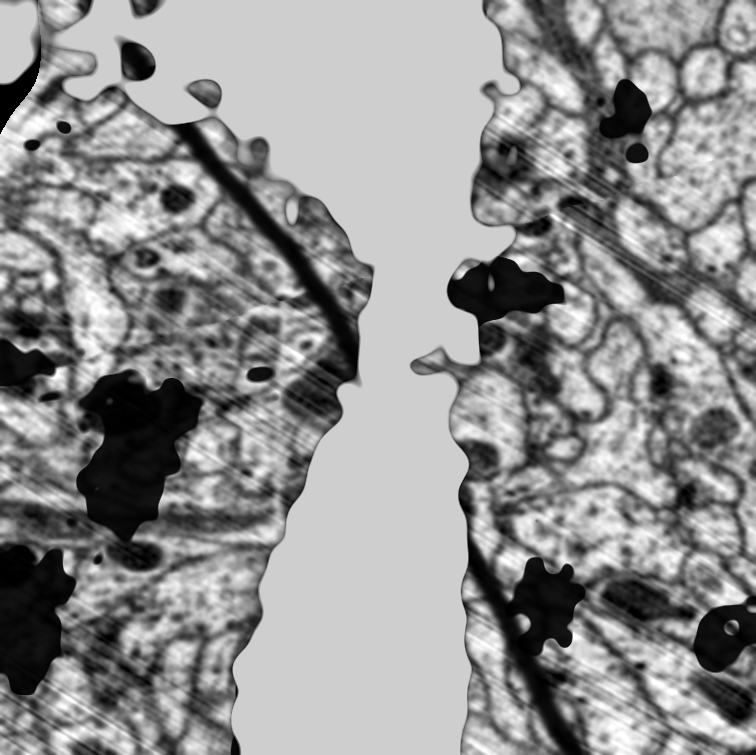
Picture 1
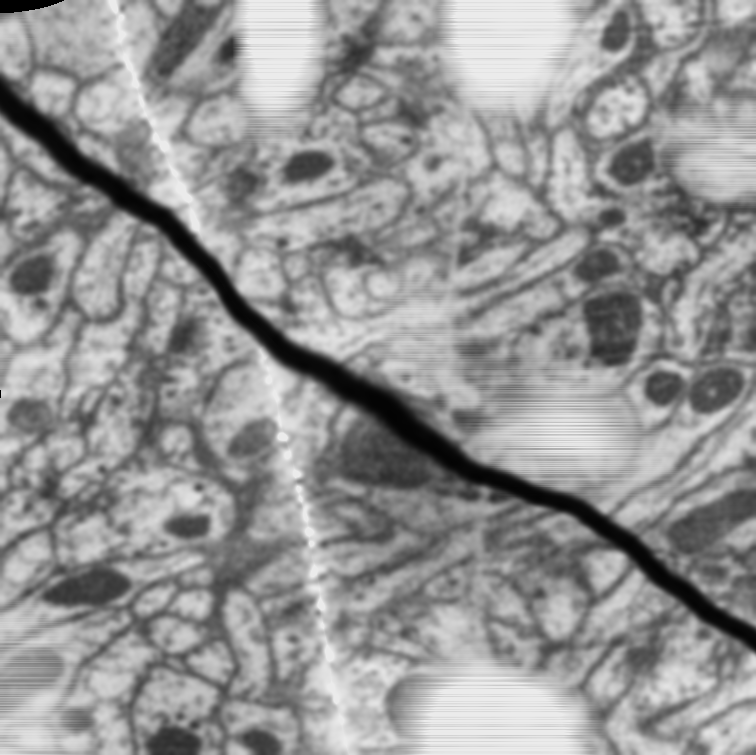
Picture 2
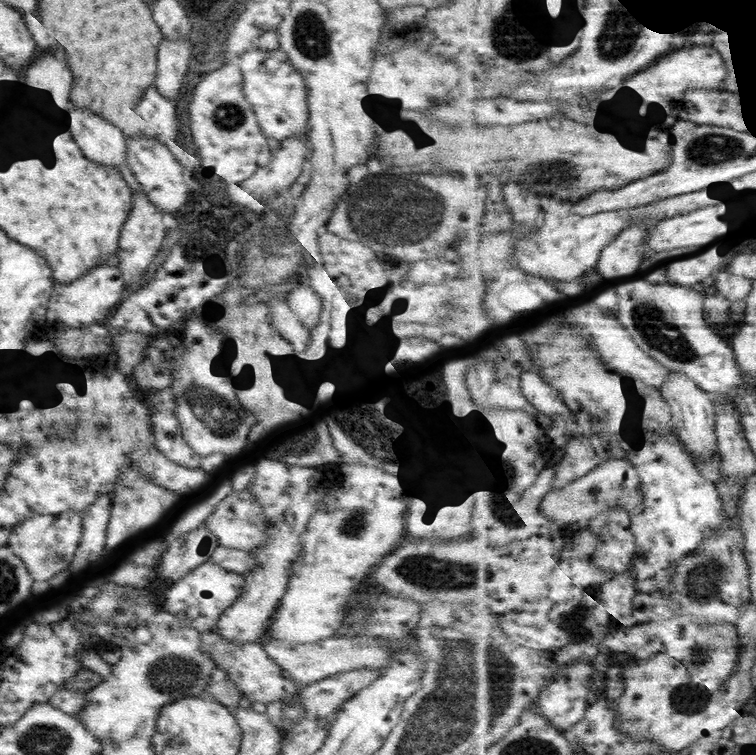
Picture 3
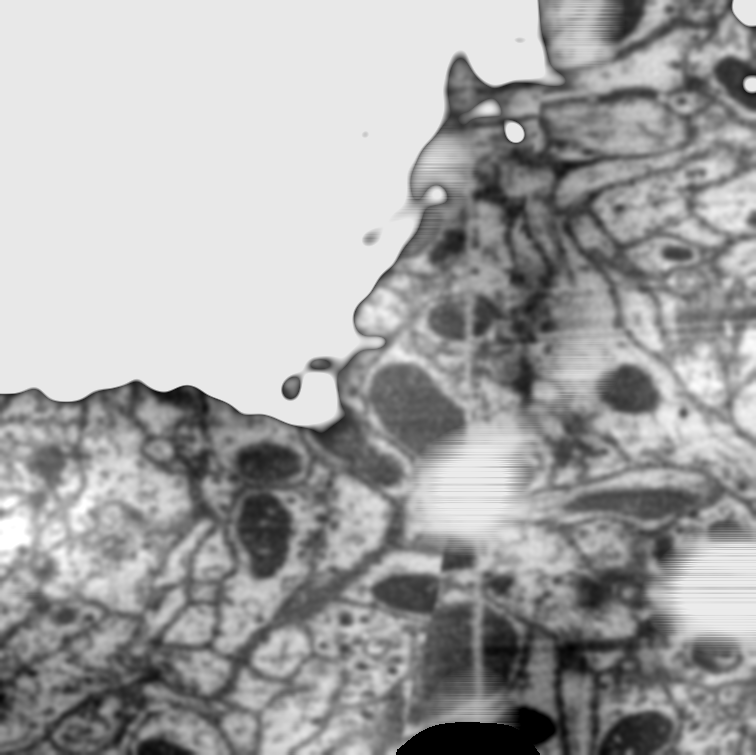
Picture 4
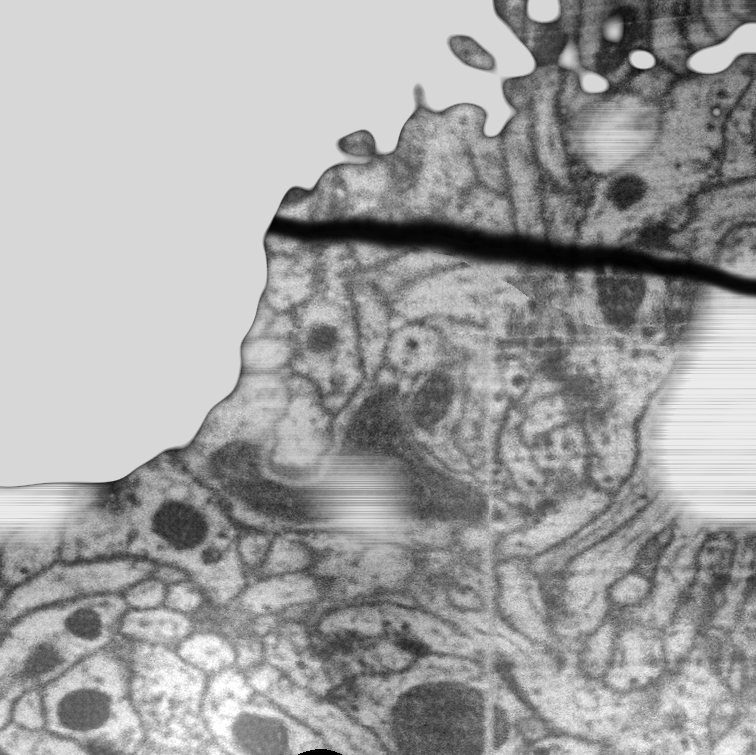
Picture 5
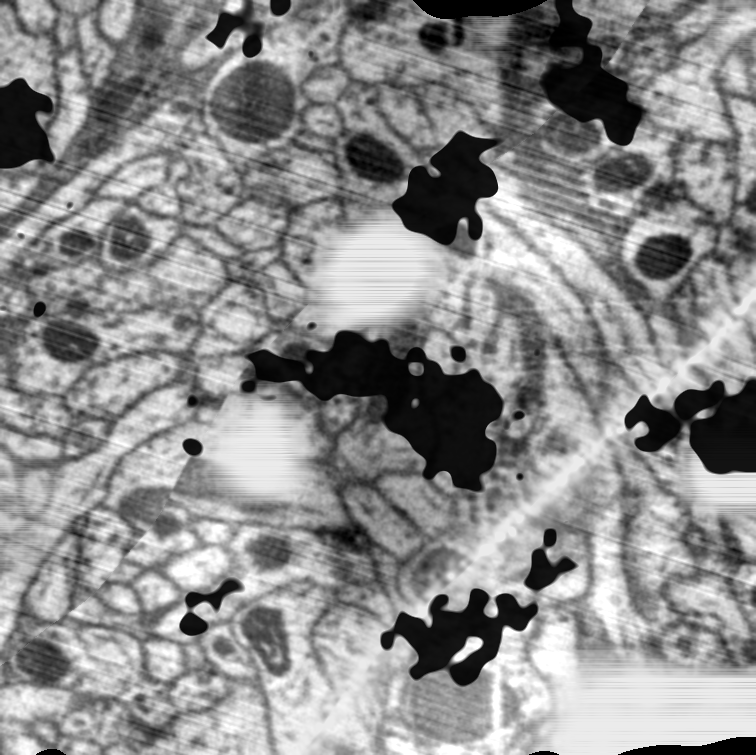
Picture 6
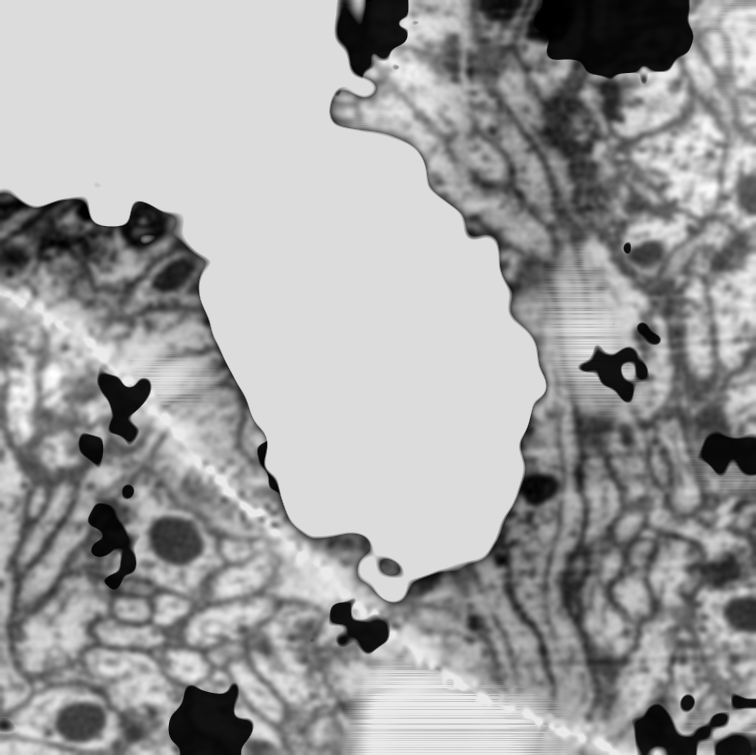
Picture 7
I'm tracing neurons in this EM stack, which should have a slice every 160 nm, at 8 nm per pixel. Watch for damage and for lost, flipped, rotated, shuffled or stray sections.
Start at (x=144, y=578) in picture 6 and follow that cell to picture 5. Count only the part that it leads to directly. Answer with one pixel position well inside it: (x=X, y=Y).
(x=184, y=596)

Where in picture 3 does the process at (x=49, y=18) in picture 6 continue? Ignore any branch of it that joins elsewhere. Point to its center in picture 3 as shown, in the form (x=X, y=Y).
(x=101, y=143)

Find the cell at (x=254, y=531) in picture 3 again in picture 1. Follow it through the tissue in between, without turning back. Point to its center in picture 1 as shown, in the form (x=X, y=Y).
(x=515, y=566)

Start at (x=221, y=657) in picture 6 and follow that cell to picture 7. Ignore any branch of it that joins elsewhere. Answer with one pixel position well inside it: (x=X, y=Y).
(x=259, y=696)

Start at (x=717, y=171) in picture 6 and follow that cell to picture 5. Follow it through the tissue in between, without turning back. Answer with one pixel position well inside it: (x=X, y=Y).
(x=654, y=195)

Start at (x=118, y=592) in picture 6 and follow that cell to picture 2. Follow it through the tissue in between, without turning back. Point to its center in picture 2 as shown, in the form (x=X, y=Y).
(x=152, y=601)

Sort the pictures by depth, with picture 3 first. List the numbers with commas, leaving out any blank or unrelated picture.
3, 4, 1, 2, 5, 7, 6

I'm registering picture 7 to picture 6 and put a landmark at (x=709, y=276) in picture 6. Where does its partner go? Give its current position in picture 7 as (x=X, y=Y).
(x=691, y=273)

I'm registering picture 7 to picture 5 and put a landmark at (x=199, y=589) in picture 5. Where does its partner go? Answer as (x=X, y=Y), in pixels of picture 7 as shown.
(x=195, y=604)

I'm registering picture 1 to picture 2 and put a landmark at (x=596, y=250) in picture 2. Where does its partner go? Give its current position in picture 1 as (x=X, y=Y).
(x=187, y=228)

